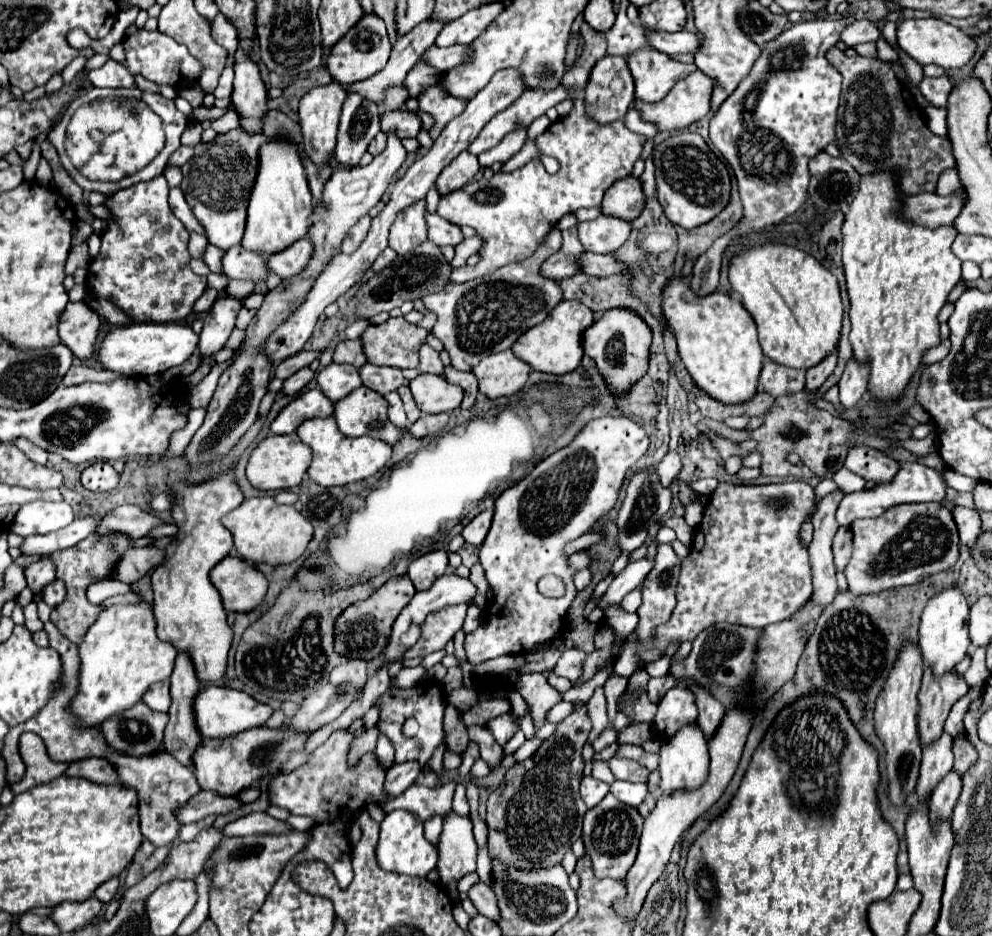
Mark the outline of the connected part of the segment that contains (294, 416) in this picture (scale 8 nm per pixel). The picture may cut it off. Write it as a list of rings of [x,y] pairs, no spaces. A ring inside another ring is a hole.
[[[307,390],[301,392],[297,398],[293,398],[271,422],[273,434],[291,434],[297,430],[297,426],[303,420],[317,418],[317,416],[331,416],[333,414],[333,402],[319,390]]]

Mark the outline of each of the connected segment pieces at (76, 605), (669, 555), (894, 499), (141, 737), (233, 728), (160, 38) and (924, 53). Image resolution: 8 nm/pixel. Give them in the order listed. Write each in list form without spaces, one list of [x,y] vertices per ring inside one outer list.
[[[109,534],[109,538],[89,536],[83,542],[79,542],[77,546],[71,546],[69,550],[59,550],[59,552],[53,552],[49,556],[21,554],[17,560],[13,560],[13,564],[25,568],[25,566],[29,566],[41,558],[51,558],[51,562],[55,564],[55,570],[57,570],[57,578],[63,580],[65,588],[67,588],[65,600],[59,606],[55,606],[51,612],[51,622],[59,628],[59,632],[65,638],[69,638],[75,644],[81,644],[85,632],[99,618],[99,614],[103,610],[101,606],[95,606],[87,600],[87,588],[93,582],[111,580],[109,574],[113,574],[113,566],[117,566],[117,558],[121,558],[121,554],[125,554],[125,550],[129,550],[131,546],[133,546],[133,538],[121,538],[121,534]]]
[[[661,544],[657,546],[657,556],[655,556],[655,566],[649,572],[649,576],[643,582],[643,602],[637,610],[639,616],[639,624],[635,628],[633,634],[637,634],[637,642],[641,642],[641,666],[647,666],[659,658],[663,658],[663,654],[657,654],[657,646],[653,646],[653,630],[657,626],[661,626],[661,622],[669,620],[669,614],[673,614],[673,606],[675,606],[675,590],[677,590],[677,578],[679,578],[679,568],[681,562],[675,556],[673,548],[669,544]]]
[[[905,462],[893,482],[843,496],[843,500],[839,502],[839,508],[837,508],[837,522],[841,526],[849,526],[857,518],[877,518],[887,508],[897,506],[897,504],[907,504],[907,502],[941,502],[941,500],[945,500],[945,492],[947,492],[947,482],[943,480],[941,472],[937,472],[935,468],[929,468],[925,464],[919,464],[919,462]]]
[[[141,702],[107,720],[101,726],[101,734],[113,750],[139,758],[163,750],[165,726],[167,714],[153,712]]]
[[[209,686],[195,700],[197,728],[203,734],[203,738],[231,738],[233,734],[239,734],[241,730],[263,726],[271,718],[271,714],[273,714],[273,708],[269,704],[257,702],[249,694],[241,690],[233,690],[233,688]]]
[[[137,30],[135,34],[123,40],[123,46],[125,46],[125,60],[121,64],[131,72],[131,76],[143,76],[159,86],[165,84],[175,90],[191,86],[197,82],[197,78],[201,78],[201,62],[197,62],[189,54],[187,46],[181,46],[177,40],[169,38],[167,34]]]
[[[907,18],[897,24],[897,42],[899,48],[911,56],[919,64],[937,64],[945,70],[949,68],[961,68],[965,66],[973,52],[975,52],[975,42],[959,28],[943,22],[941,18]]]

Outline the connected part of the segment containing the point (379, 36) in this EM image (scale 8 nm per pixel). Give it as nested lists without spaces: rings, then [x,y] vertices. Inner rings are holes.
[[[363,14],[361,22],[357,22],[357,26],[353,26],[353,30],[349,30],[349,34],[345,34],[345,38],[333,46],[331,56],[327,58],[327,70],[337,82],[353,84],[383,70],[389,60],[389,52],[391,44],[385,32],[385,22],[377,14]]]

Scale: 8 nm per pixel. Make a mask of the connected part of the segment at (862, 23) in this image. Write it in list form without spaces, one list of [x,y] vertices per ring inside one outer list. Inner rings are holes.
[[[857,20],[849,28],[845,28],[841,34],[841,40],[851,48],[857,44],[863,44],[863,42],[877,42],[879,38],[881,38],[881,32],[879,32],[877,24],[873,24],[869,20]]]

